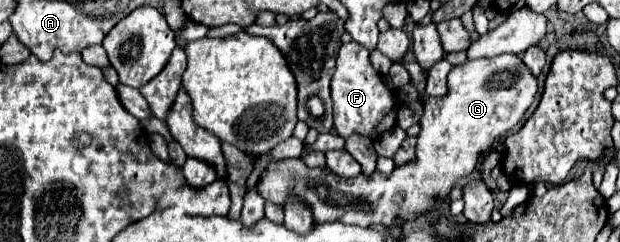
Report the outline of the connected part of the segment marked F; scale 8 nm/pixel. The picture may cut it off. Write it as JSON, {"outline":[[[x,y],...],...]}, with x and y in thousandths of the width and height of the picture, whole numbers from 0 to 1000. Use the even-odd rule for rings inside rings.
{"outline":[[[577,174],[548,190],[542,240],[542,298],[535,314],[535,413],[539,413],[539,537],[561,570],[565,554],[584,554],[606,579],[616,545],[639,521],[642,405],[616,339],[616,306],[597,264],[597,207]]]}

